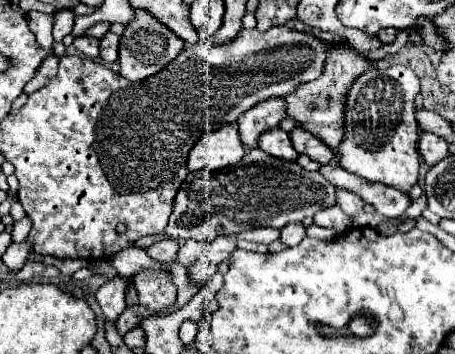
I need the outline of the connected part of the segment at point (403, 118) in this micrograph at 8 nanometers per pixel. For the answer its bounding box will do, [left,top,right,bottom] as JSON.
[338,65,420,191]

